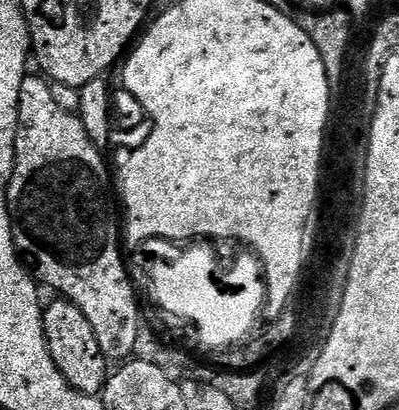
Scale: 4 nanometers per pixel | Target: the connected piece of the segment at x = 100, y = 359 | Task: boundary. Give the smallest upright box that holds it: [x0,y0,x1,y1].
[42,299,108,394]

